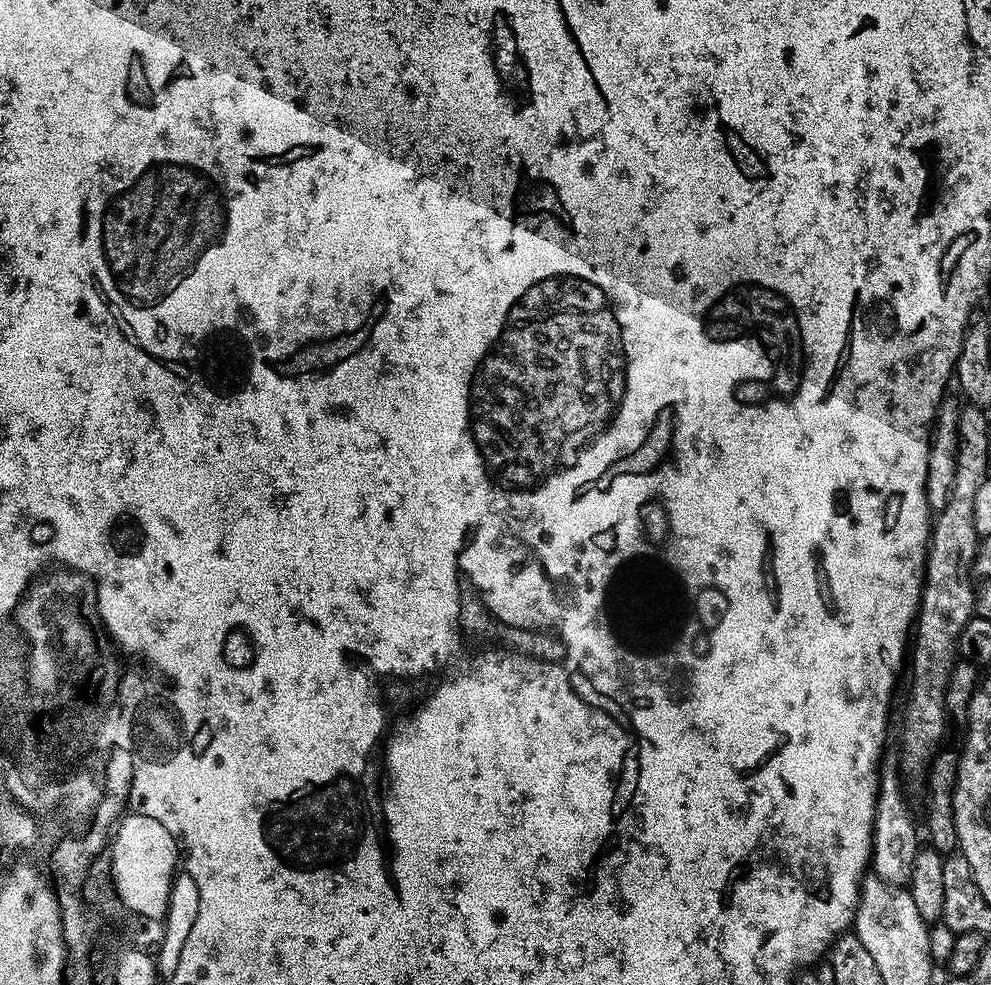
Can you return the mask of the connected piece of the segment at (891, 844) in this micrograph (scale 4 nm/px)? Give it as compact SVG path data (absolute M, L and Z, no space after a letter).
M887 768L880 772L880 791L876 793L876 826L872 835L870 866L880 880L904 886L911 881L914 870L914 854L918 847L916 824L912 821L912 808L904 797L903 786L900 785L901 773Z

